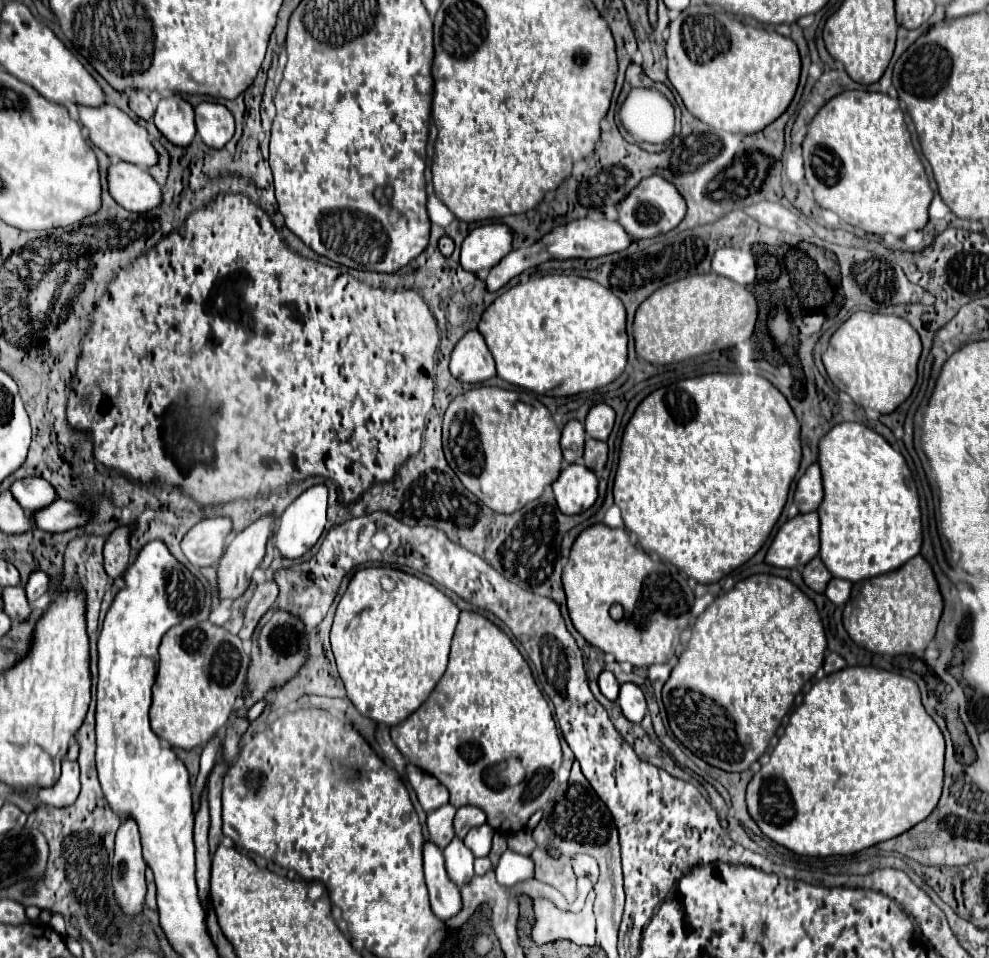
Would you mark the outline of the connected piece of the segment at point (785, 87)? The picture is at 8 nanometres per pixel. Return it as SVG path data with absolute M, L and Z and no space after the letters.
M689 6L669 24L667 76L685 108L701 122L727 132L755 134L779 118L795 96L801 60L791 38L745 26L709 6Z

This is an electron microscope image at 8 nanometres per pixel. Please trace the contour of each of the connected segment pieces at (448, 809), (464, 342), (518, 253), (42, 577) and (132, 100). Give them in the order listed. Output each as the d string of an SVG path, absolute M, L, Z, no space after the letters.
M445 804L433 812L427 814L427 830L431 842L435 842L441 850L453 840L453 816L457 808L451 804Z
M469 330L453 348L451 362L449 362L451 374L467 384L479 384L487 378L495 376L495 362L493 356L483 340L483 336L477 330Z
M581 218L581 220L573 220L565 226L557 226L553 232L549 232L547 236L543 236L539 242L535 242L533 246L525 246L525 248L517 248L513 252L509 252L509 256L505 256L505 260L501 260L501 264L497 264L497 268L493 268L487 276L487 290L489 292L497 292L501 286L505 286L511 278L519 276L523 270L539 266L547 260L569 260L569 258L599 258L605 254L613 254L613 252L621 252L631 244L631 238L625 234L625 230L617 224L617 222L609 222L609 220L589 220L589 218Z
M33 572L31 578L29 578L29 584L27 584L27 588L25 588L29 602L33 602L33 600L37 600L39 596L43 596L43 594L47 592L49 584L51 584L51 576L49 576L49 574L45 574L45 572Z
M133 90L129 94L129 108L137 114L137 118L143 118L145 122L149 122L153 118L153 112L155 112L149 96L145 92L139 92L139 90Z

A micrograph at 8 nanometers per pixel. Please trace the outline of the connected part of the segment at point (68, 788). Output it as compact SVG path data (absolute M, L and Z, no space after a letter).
M63 760L63 772L57 784L53 788L45 788L37 792L43 804L55 806L55 808L73 804L77 800L77 794L79 794L79 764L69 760Z

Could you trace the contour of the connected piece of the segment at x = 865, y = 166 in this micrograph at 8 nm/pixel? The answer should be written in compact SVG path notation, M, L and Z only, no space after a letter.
M849 90L837 94L809 122L807 136L803 140L803 160L805 180L813 190L815 202L821 208L833 210L851 226L877 236L893 234L901 238L907 232L921 230L927 224L927 208L933 198L933 190L929 188L923 164L913 148L899 100L867 90Z

